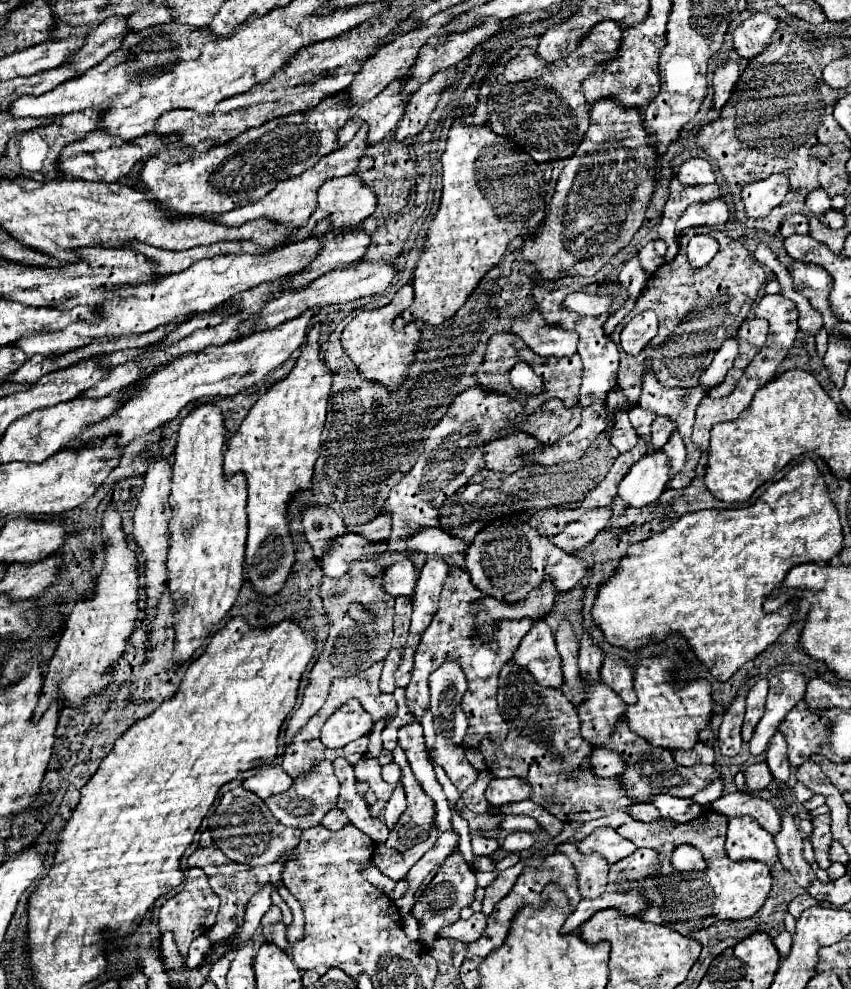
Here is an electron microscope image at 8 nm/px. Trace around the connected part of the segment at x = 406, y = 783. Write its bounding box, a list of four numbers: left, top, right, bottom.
[383,745,435,851]

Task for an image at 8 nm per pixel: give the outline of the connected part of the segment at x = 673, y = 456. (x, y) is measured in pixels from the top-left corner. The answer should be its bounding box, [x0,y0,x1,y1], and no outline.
[661,431,685,479]

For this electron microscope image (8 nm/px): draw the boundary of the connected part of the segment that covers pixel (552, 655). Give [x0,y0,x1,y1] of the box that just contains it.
[513,619,563,687]

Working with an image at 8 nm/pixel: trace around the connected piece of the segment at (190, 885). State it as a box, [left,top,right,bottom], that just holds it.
[159,867,219,957]

